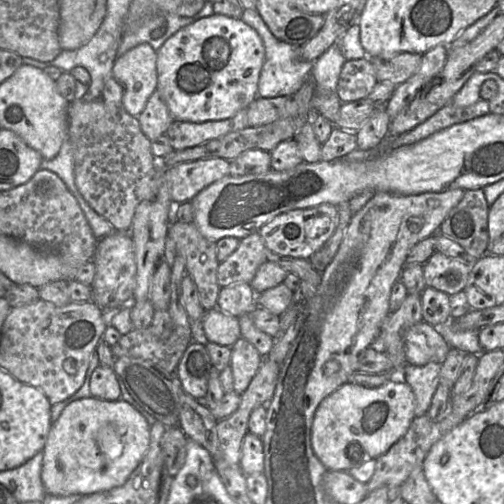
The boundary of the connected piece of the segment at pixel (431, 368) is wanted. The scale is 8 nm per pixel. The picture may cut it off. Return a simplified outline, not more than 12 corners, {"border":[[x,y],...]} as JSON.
{"border":[[407,364],[401,379],[412,389],[415,416],[426,415],[441,364]]}

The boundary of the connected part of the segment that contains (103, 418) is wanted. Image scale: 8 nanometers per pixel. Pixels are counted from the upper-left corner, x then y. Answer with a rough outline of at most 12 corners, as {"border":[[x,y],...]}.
{"border":[[78,399],[43,448],[46,494],[122,486],[151,426],[129,403]]}

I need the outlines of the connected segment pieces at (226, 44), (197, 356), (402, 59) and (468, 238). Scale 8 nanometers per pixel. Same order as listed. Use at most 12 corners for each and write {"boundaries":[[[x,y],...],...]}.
{"boundaries":[[[214,13],[157,51],[174,120],[235,116],[257,97],[265,47]],[[192,341],[175,371],[182,389],[204,398],[213,364]],[[422,55],[370,57],[377,80],[399,85],[419,68]],[[465,191],[438,233],[474,260],[489,253],[489,207]]]}

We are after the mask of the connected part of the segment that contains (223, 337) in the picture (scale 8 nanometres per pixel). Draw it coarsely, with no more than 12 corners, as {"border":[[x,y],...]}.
{"border":[[218,307],[202,325],[209,342],[232,347],[241,338],[239,317]]}

